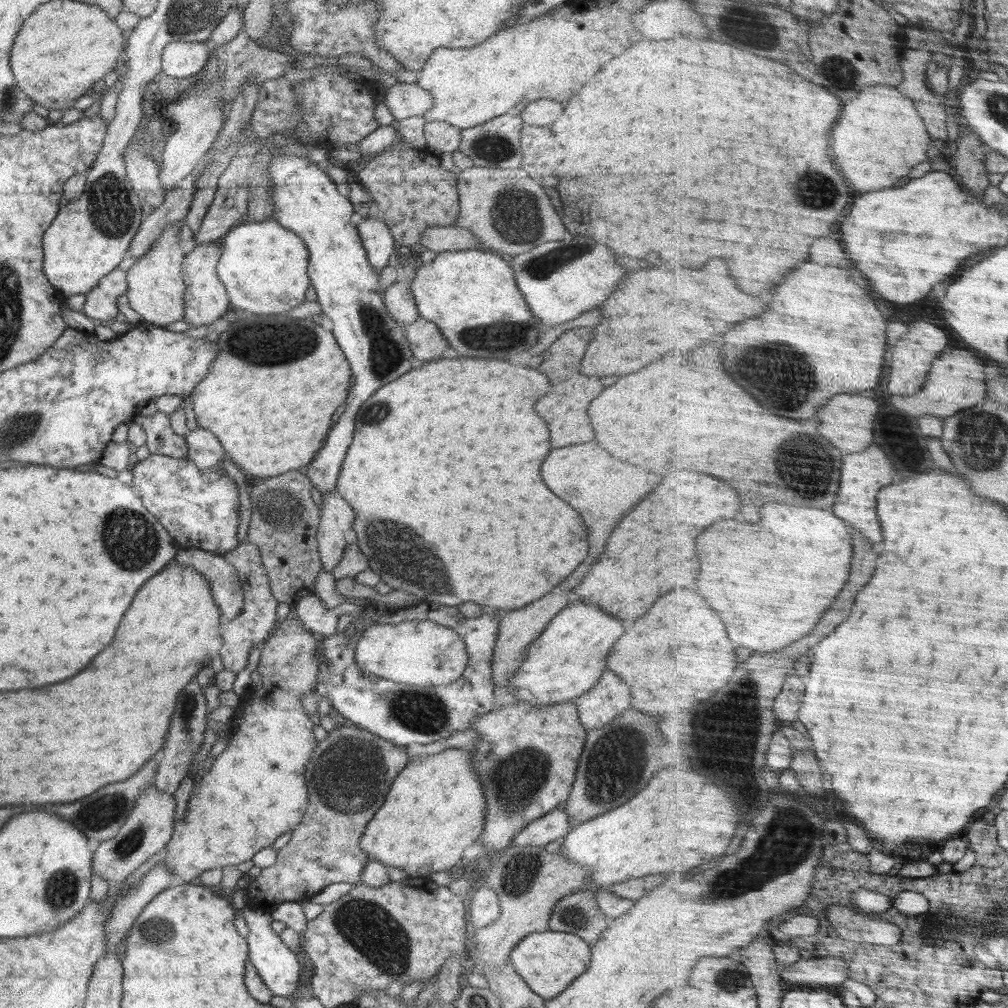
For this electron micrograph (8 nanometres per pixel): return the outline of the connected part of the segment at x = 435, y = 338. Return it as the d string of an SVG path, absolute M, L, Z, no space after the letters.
M418 317L404 329L411 353L418 360L440 358L442 352L448 348L448 342L438 332L438 328L425 318Z

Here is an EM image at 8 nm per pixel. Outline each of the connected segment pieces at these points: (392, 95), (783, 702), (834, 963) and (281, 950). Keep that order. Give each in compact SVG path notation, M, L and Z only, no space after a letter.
M397 82L388 88L382 100L399 121L411 116L424 116L434 104L433 96L417 83Z
M790 676L786 682L786 688L777 698L775 707L775 711L783 723L789 724L800 720L798 712L802 708L804 694L806 694L806 684L804 684L802 676Z
M826 957L802 960L789 967L781 966L781 975L785 980L810 986L842 986L850 979L850 964L846 958Z
M245 905L241 910L244 920L249 928L249 933L245 939L249 946L249 959L254 965L256 972L264 981L264 984L270 989L273 996L290 997L292 993L299 988L300 964L298 957L280 938L274 929L270 928L273 918L270 912L255 909L250 905Z

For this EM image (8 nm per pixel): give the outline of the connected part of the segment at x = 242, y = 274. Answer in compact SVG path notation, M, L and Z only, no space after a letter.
M274 220L243 221L224 236L217 275L227 290L231 306L241 313L248 310L254 314L287 314L306 300L306 290L311 284L307 273L308 249L302 238Z

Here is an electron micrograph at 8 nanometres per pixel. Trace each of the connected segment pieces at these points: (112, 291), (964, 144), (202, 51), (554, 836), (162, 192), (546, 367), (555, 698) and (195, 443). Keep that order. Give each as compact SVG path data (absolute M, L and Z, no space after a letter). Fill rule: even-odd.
M120 268L114 269L110 274L102 277L98 284L86 294L86 303L83 313L88 318L100 320L103 324L114 321L118 314L117 299L126 295L127 273Z
M965 122L955 148L951 163L956 166L958 176L978 196L983 196L990 188L990 172L986 161L992 150Z
M174 41L162 51L161 71L172 78L188 78L204 69L208 58L205 43Z
M557 808L544 816L529 822L514 838L512 844L530 846L532 844L547 845L554 840L564 839L570 830L570 816L565 810Z
M130 145L125 148L123 162L134 193L141 202L154 208L166 202L166 189L160 183L158 167L150 157L138 147Z
M584 327L569 329L562 334L542 354L544 360L542 360L540 368L538 368L542 374L548 376L548 380L552 384L550 392L540 398L538 410L536 410L538 416L542 416L546 420L546 424L548 424L548 428L550 428L550 444L552 444L552 448L594 440L594 430L592 430L592 426L588 422L586 408L602 392L602 384L594 376L580 374L580 362L590 343L590 338L592 338L592 332L582 332L582 330L584 330ZM576 414L582 414L582 416L576 416Z
M572 602L548 623L542 634L526 648L524 663L516 669L508 688L514 702L534 708L570 702L596 686L606 668L606 656L616 640L624 634L622 622L586 602Z
M197 427L183 435L188 445L187 458L193 460L200 470L218 469L225 473L222 468L222 459L225 450L215 436L209 430Z

